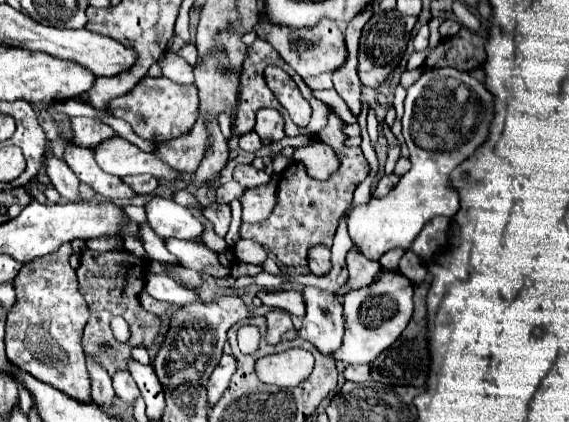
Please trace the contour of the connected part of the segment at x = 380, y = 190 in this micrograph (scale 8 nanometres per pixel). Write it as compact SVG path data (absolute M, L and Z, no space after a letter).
M384 175L384 177L380 177L376 189L372 191L372 197L384 197L396 183L398 183L396 175Z

